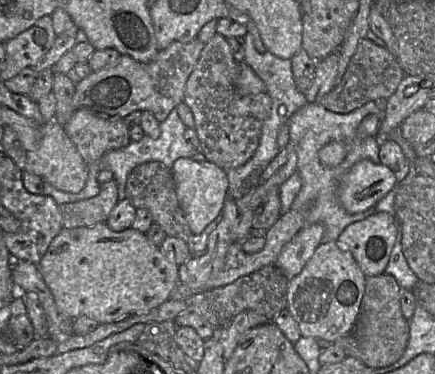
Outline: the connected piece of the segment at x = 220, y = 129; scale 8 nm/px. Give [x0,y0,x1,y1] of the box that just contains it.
[183,32,272,172]

